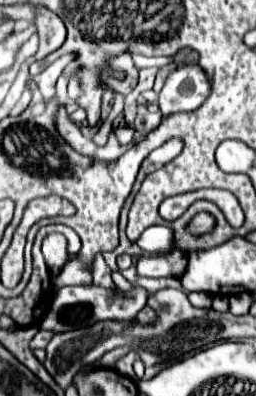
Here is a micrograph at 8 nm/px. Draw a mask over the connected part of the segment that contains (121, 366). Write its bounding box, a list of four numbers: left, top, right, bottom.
[116,353,136,379]

